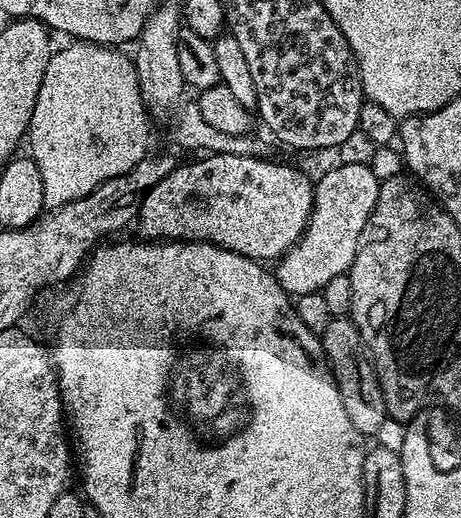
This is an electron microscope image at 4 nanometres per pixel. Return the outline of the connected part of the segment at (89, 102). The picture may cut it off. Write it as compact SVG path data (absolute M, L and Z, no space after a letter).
M73 41L65 50L57 49L46 64L42 88L34 104L32 119L26 135L27 145L32 145L30 157L42 172L42 196L49 211L70 204L98 188L114 176L122 176L149 157L152 146L153 119L144 106L136 75L136 64L120 48L97 46L95 42Z

